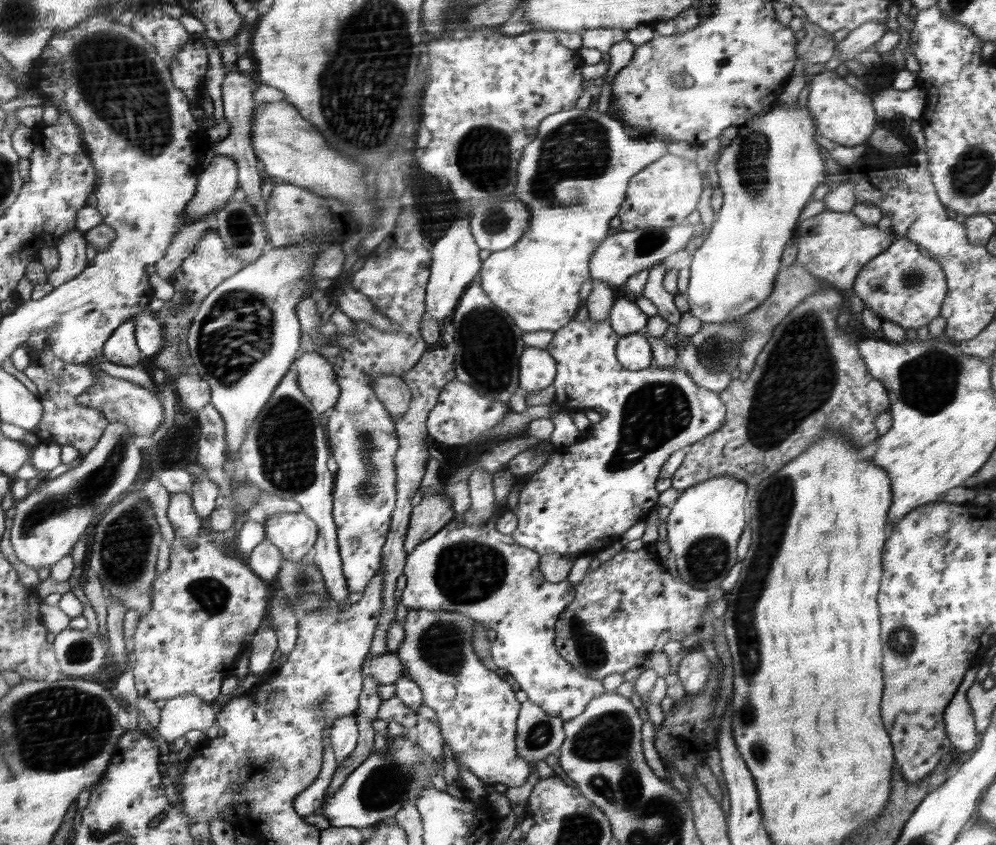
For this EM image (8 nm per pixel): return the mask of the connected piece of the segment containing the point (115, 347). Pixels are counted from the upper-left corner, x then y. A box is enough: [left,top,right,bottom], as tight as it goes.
[104,317,141,366]

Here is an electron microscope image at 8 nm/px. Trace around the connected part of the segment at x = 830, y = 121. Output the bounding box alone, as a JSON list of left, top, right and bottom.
[808,65,880,147]

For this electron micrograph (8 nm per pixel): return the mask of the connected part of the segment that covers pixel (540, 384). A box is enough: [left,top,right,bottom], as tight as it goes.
[519,347,557,393]

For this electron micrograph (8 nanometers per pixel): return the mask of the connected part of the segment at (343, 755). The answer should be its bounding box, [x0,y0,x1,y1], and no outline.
[330,715,358,767]

